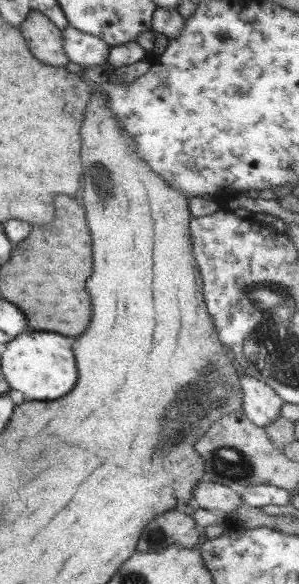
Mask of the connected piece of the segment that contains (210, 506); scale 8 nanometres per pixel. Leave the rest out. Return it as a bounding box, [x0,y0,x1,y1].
[194,480,245,515]

